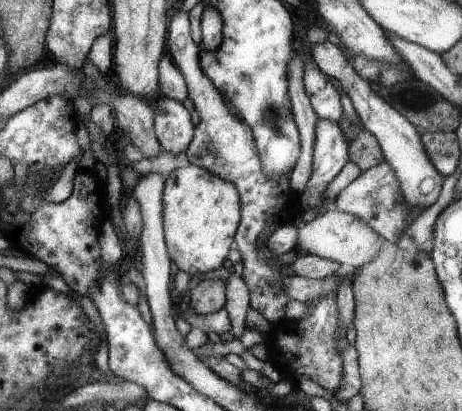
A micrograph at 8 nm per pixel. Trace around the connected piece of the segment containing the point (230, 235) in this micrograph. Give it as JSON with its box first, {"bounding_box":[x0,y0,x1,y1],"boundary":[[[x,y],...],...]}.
{"bounding_box":[162,164,241,277],"boundary":[[[190,164],[188,167],[174,169],[170,175],[166,174],[162,203],[165,242],[174,270],[193,277],[196,273],[202,274],[220,267],[232,248],[236,227],[241,223],[241,198],[236,187],[206,169]]]}

